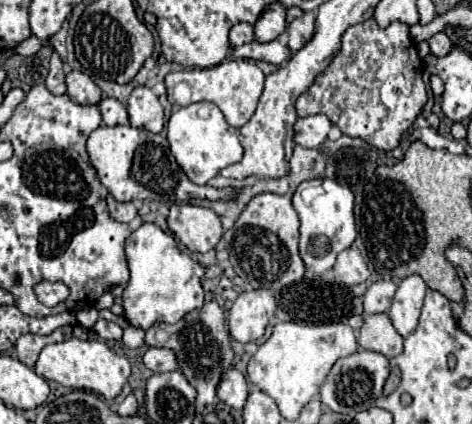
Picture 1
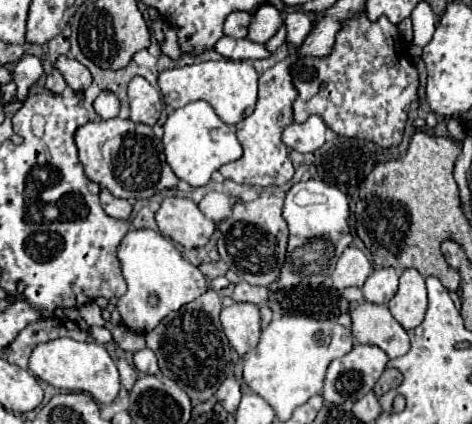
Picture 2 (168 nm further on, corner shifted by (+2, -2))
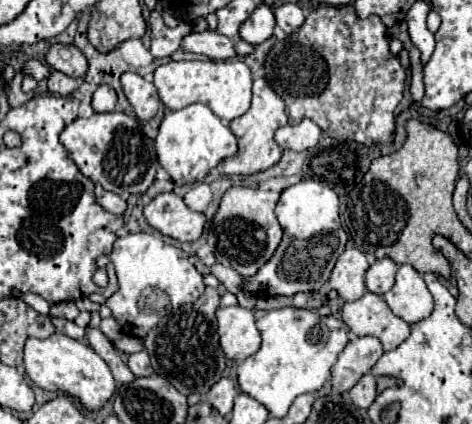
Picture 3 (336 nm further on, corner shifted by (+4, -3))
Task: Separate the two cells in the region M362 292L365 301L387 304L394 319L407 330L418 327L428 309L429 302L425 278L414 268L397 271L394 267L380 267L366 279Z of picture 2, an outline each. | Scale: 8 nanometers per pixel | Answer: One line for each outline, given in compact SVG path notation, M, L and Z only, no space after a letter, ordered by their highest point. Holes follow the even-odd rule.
M380 267L373 271L362 287L363 300L376 304L388 304L399 287L400 271L394 267Z
M416 269L401 270L396 295L387 307L394 319L404 329L414 329L422 323L428 309L427 285L425 278Z

